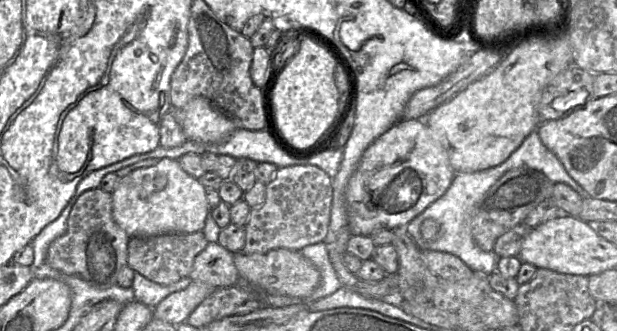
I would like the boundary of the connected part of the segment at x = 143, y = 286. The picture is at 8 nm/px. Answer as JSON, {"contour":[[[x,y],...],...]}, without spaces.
{"contour":[[[139,272],[134,273],[132,289],[135,294],[135,301],[140,302],[152,309],[165,299],[168,295],[184,290],[187,288],[192,280],[184,277],[178,282],[171,285],[161,285],[150,281]]]}

